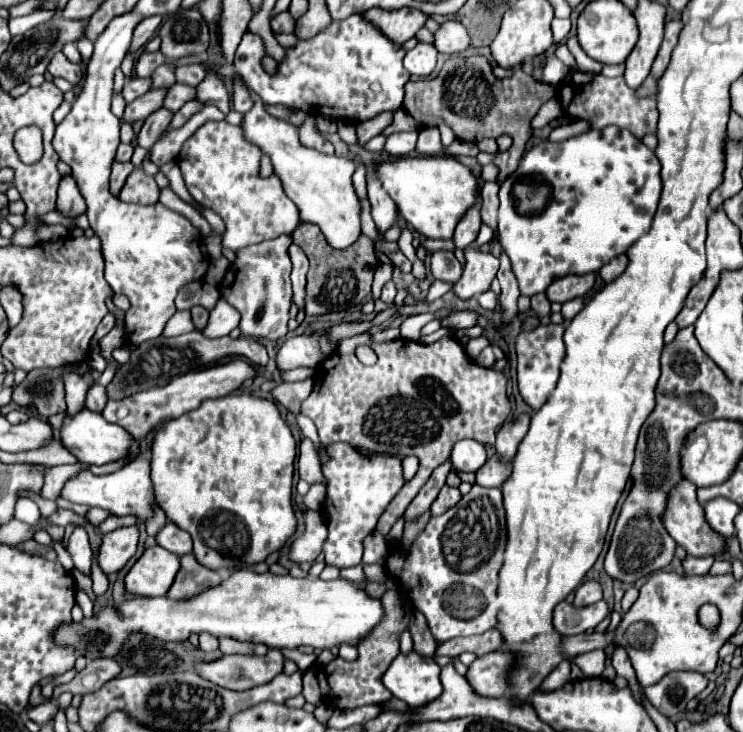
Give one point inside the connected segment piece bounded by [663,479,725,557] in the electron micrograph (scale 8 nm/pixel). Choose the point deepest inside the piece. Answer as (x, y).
(684, 519)

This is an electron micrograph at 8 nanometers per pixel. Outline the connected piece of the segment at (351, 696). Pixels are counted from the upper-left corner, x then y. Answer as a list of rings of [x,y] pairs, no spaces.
[[[387,589],[381,597],[381,603],[383,603],[383,623],[379,623],[379,627],[375,627],[375,631],[371,631],[367,639],[361,639],[359,659],[343,661],[341,657],[337,657],[317,673],[323,697],[327,697],[337,709],[355,709],[355,707],[373,705],[373,703],[379,705],[391,697],[391,693],[383,687],[381,677],[391,665],[391,661],[399,655],[399,635],[409,625],[411,611],[405,605],[403,597],[397,593],[397,589]]]

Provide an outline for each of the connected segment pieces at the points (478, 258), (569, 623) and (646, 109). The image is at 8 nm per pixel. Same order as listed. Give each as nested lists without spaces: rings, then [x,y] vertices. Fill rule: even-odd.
[[[473,247],[465,249],[465,259],[467,263],[465,263],[463,275],[453,285],[453,293],[463,301],[489,291],[491,281],[495,279],[499,269],[497,257],[493,257],[491,253],[481,253],[479,249],[473,249]]]
[[[561,601],[553,611],[553,625],[561,635],[579,635],[599,625],[607,615],[609,607],[605,601],[599,601],[583,609],[575,609],[571,603]]]
[[[573,71],[563,79],[563,85],[559,87],[561,105],[573,119],[587,119],[595,129],[603,129],[607,125],[629,129],[635,137],[643,137],[647,133],[657,131],[657,97],[649,99],[635,99],[635,91],[625,85],[623,77],[607,79],[603,75],[591,75]],[[571,97],[571,99],[569,99]]]

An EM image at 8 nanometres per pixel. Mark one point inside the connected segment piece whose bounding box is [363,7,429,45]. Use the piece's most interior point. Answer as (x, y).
(399, 26)

